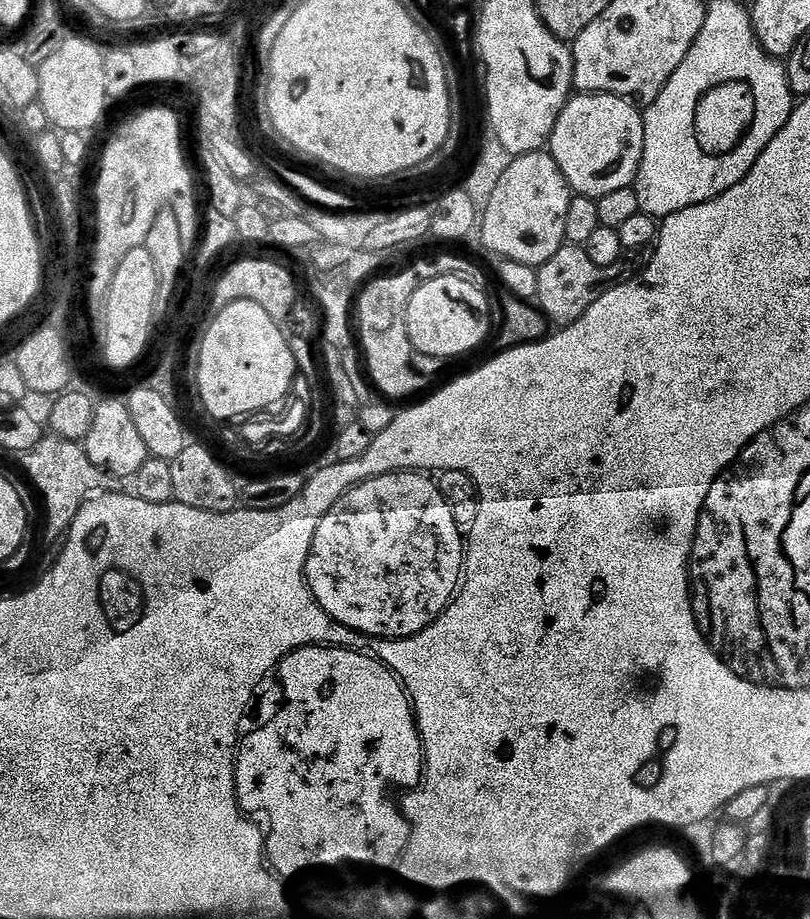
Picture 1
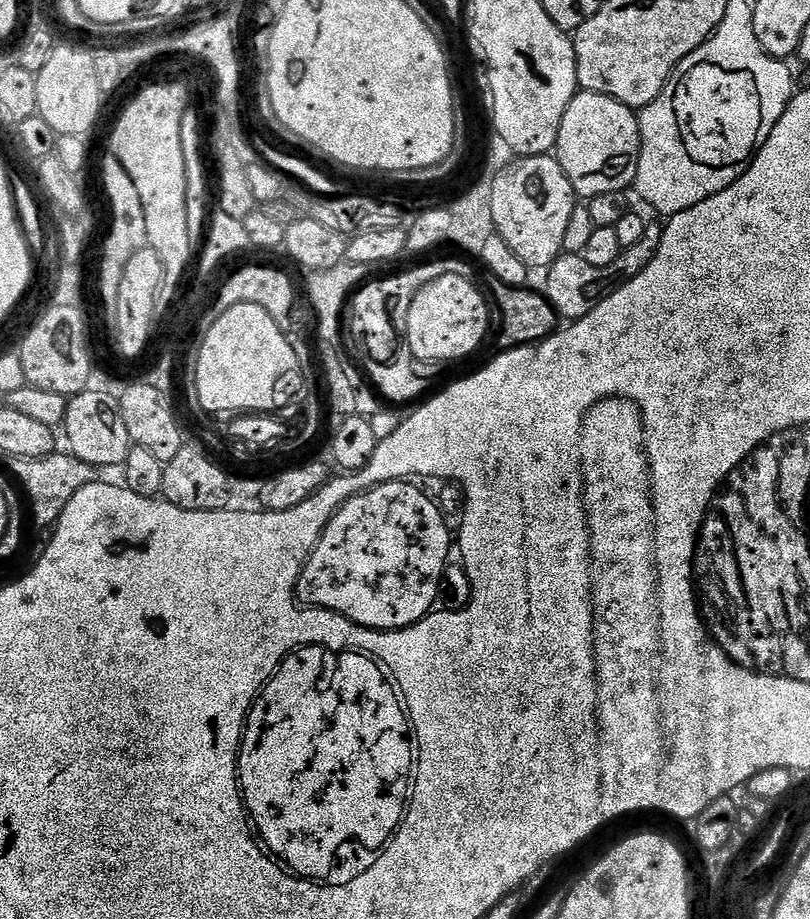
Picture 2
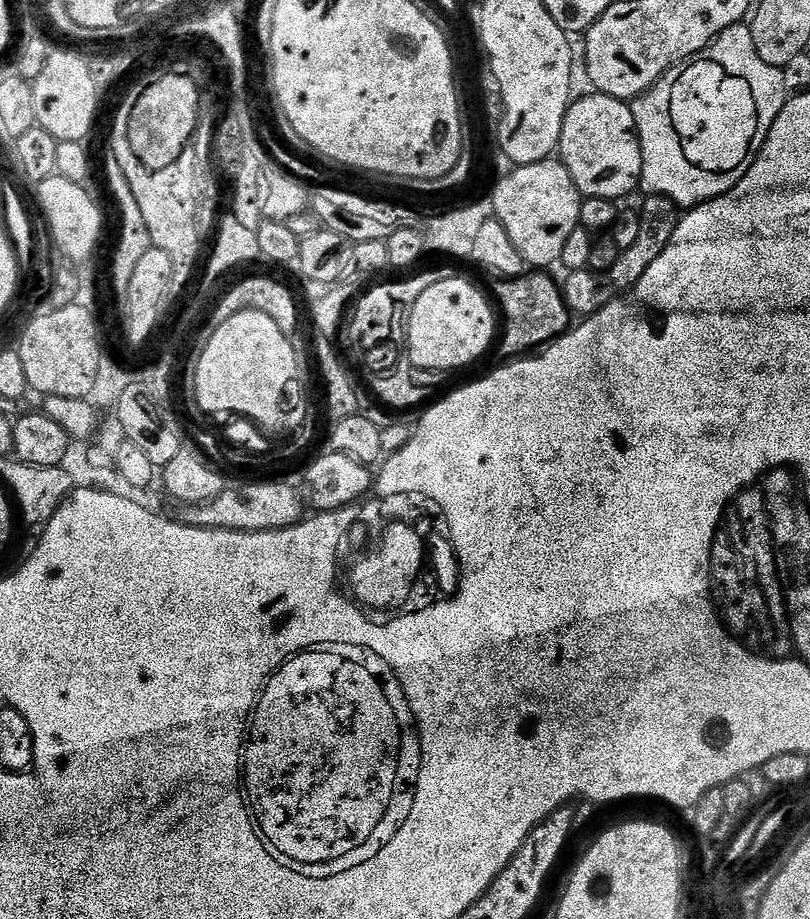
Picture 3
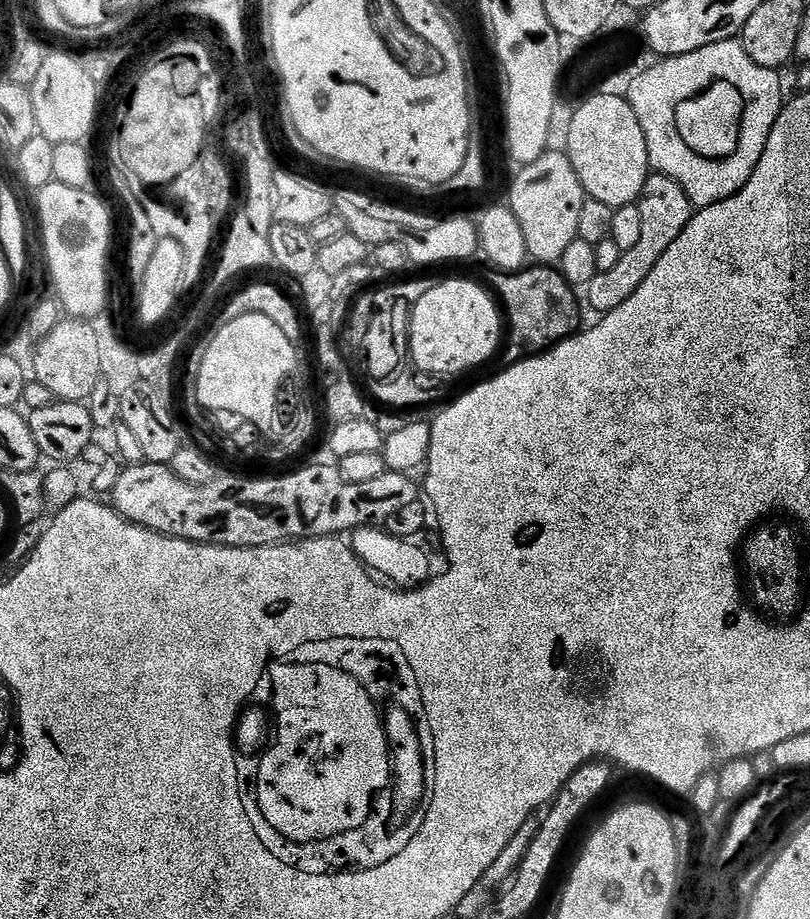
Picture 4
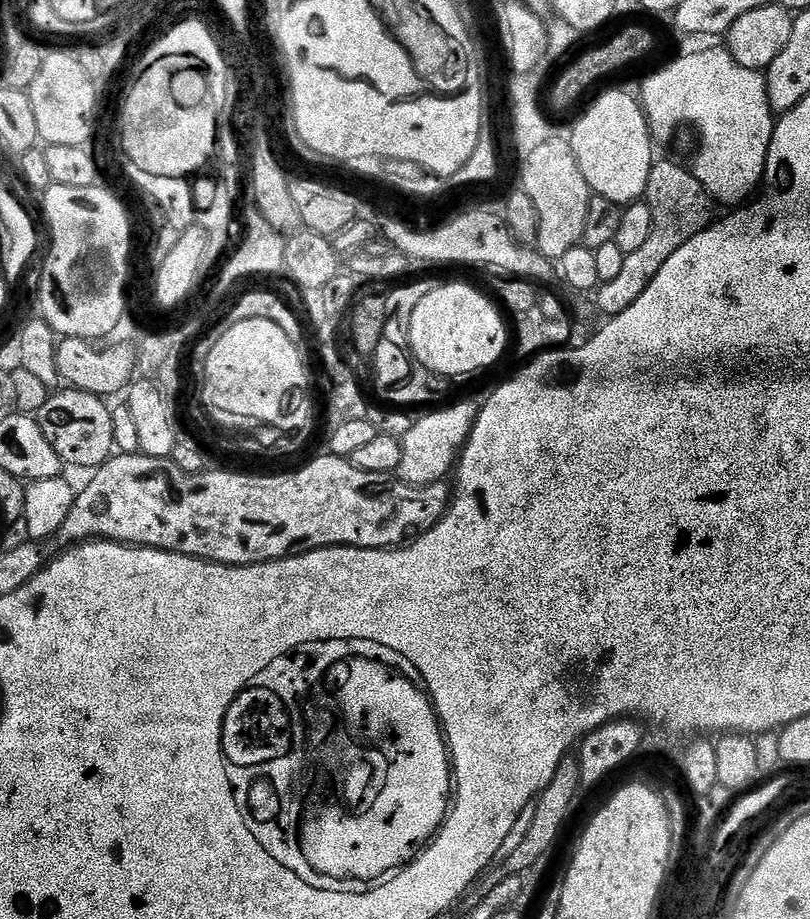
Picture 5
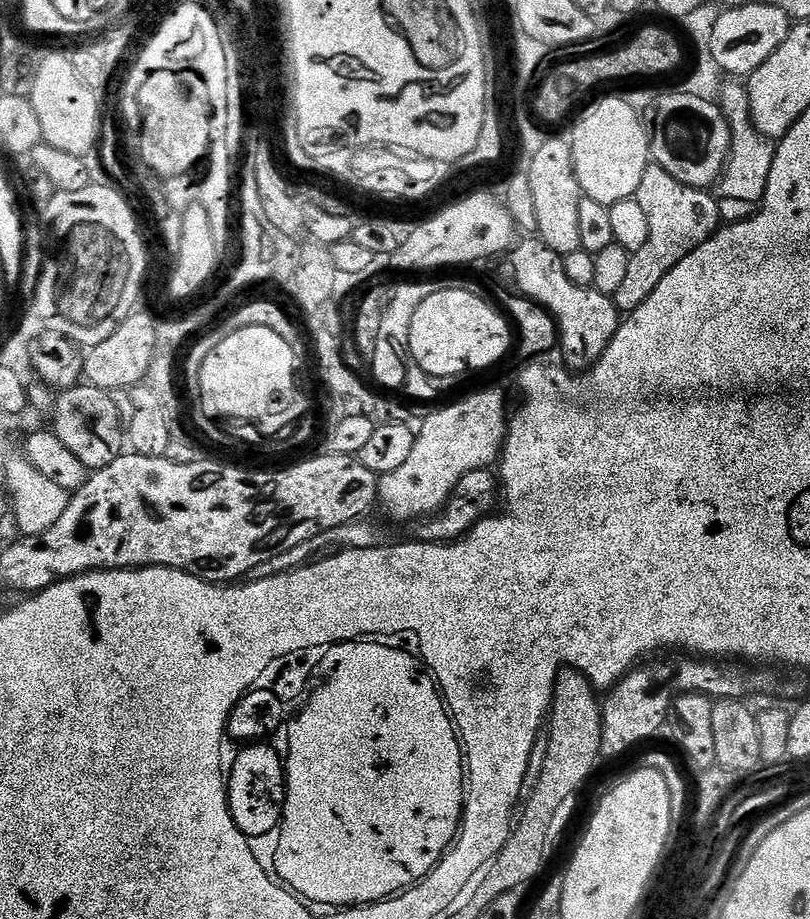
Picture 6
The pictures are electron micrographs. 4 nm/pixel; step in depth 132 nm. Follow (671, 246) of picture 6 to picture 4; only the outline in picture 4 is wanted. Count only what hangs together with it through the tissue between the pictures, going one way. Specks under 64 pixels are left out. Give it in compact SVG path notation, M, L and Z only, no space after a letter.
M659 174L649 175L644 184L644 193L640 195L638 201L638 211L640 214L641 225L656 224L656 232L652 232L643 237L644 253L641 256L635 256L632 250L625 251L620 257L618 266L609 272L597 272L593 280L586 285L588 292L588 304L596 311L596 314L613 312L622 302L626 302L638 290L638 286L650 274L650 270L656 265L657 253L661 251L662 246L667 245L673 238L679 236L680 231L690 223L694 215L694 209L686 190L678 186L668 176Z

